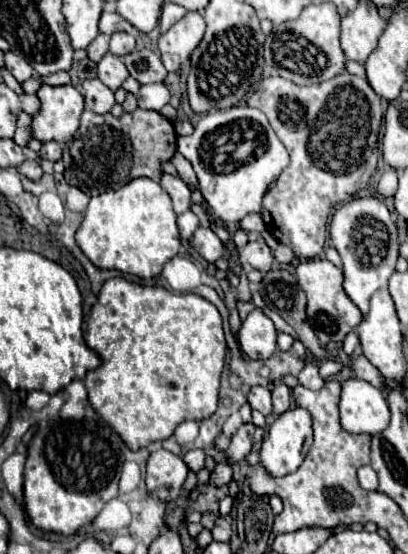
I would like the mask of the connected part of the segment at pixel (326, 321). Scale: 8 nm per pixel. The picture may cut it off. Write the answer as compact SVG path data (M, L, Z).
M305 259L297 265L295 277L307 297L307 321L315 329L315 335L323 345L329 341L343 341L345 335L361 321L361 311L343 291L343 271L327 259Z

